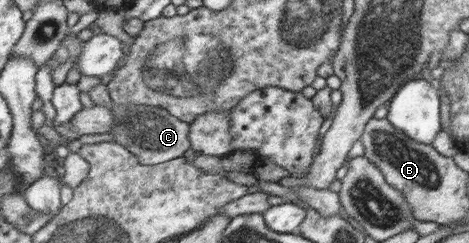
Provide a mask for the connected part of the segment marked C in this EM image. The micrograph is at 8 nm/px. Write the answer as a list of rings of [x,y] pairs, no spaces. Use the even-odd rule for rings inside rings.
[[[111,102],[109,107],[115,118],[113,128],[109,130],[113,141],[127,148],[129,152],[133,152],[144,165],[153,166],[169,162],[183,156],[189,148],[192,148],[189,138],[191,123],[181,120],[166,108],[145,104],[115,104],[114,102]]]

